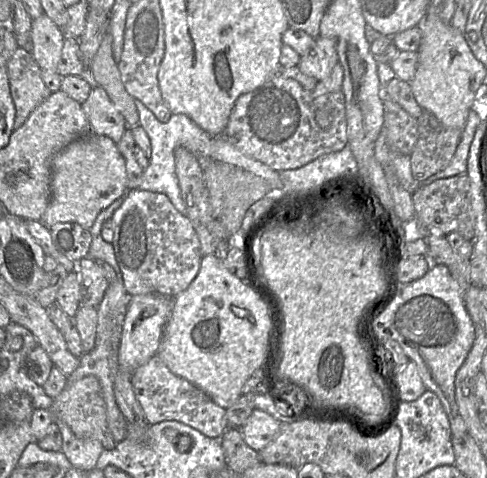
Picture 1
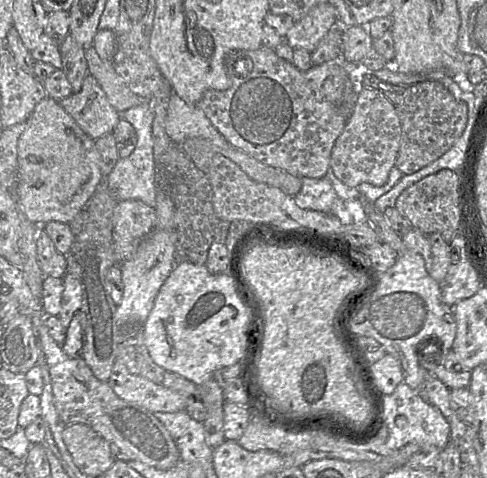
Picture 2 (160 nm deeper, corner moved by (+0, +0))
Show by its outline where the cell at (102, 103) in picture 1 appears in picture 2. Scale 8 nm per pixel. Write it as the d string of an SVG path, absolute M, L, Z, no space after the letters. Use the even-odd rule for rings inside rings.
M87 74L81 90L58 101L80 128L93 140L111 134L120 118L96 79Z

